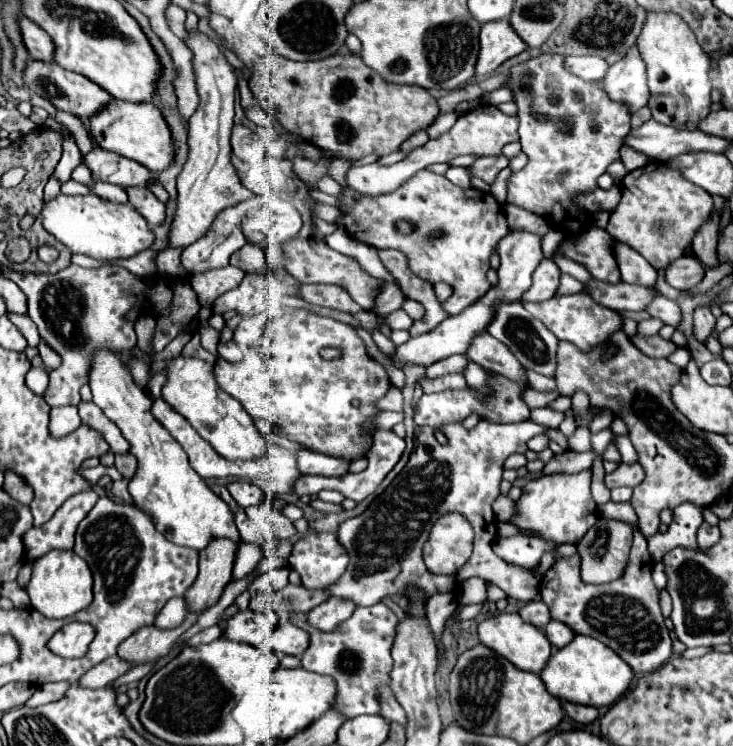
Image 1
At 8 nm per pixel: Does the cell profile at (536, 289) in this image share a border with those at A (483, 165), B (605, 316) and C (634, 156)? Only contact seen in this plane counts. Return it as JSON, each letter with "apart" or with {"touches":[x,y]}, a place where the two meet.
{"A":"apart","B":{"touches":[539,301]},"C":"apart"}

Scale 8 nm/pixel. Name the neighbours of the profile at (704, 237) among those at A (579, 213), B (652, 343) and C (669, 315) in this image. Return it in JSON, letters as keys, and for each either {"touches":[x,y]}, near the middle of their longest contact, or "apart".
{"A":"apart","B":"apart","C":"apart"}

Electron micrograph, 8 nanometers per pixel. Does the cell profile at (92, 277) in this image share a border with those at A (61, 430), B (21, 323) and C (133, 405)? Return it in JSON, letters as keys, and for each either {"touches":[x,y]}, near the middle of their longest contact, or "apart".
{"A":{"touches":[64,406]},"B":{"touches":[35,325]},"C":{"touches":[120,360]}}

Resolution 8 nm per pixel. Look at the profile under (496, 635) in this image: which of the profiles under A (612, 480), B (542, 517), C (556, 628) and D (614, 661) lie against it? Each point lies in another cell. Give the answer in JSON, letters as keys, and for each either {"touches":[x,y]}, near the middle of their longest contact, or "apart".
{"A":"apart","B":"apart","C":{"touches":[547,639]},"D":{"touches":[547,662]}}

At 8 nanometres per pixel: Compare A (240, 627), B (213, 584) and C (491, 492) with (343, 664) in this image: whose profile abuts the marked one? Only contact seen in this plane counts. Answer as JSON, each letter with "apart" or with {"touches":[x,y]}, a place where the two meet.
{"A":"apart","B":"apart","C":{"touches":[369,605]}}

